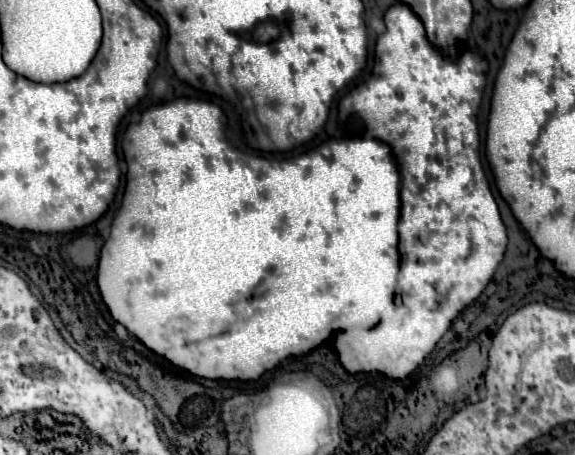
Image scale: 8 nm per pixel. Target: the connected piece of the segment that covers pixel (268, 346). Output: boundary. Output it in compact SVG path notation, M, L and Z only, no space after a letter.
M181 98L173 99L169 103L161 103L161 105L153 105L149 107L143 115L141 121L135 125L129 125L125 137L123 137L123 155L125 155L125 163L127 163L127 187L125 187L125 195L123 195L123 203L119 209L119 215L113 221L109 239L105 241L103 249L101 249L101 259L99 259L99 273L97 273L97 281L99 281L99 291L103 295L105 305L109 307L111 315L115 321L119 321L121 325L125 325L125 329L129 333L133 333L139 341L143 341L151 351L155 351L157 355L163 355L165 359L169 359L171 363L175 363L177 367L189 371L195 377L207 377L207 379L239 379L239 381L255 381L259 379L265 371L271 371L273 367L277 367L283 359L291 357L291 355L303 355L315 347L319 347L333 331L353 331L353 329L369 329L375 327L381 321L383 311L393 303L393 289L391 283L395 281L397 273L399 273L399 251L397 251L397 243L399 243L399 233L397 233L397 223L399 223L399 211L401 211L401 201L399 201L399 167L397 161L393 157L393 151L387 143L381 143L379 139L337 139L337 137L329 137L325 141L321 141L315 149L309 149L297 157L289 157L289 159L265 159L265 157L257 157L257 155L249 155L249 153L241 153L235 147L229 145L227 137L223 137L227 133L227 125L225 121L227 115L225 111L211 103L211 101L203 101L203 99Z

